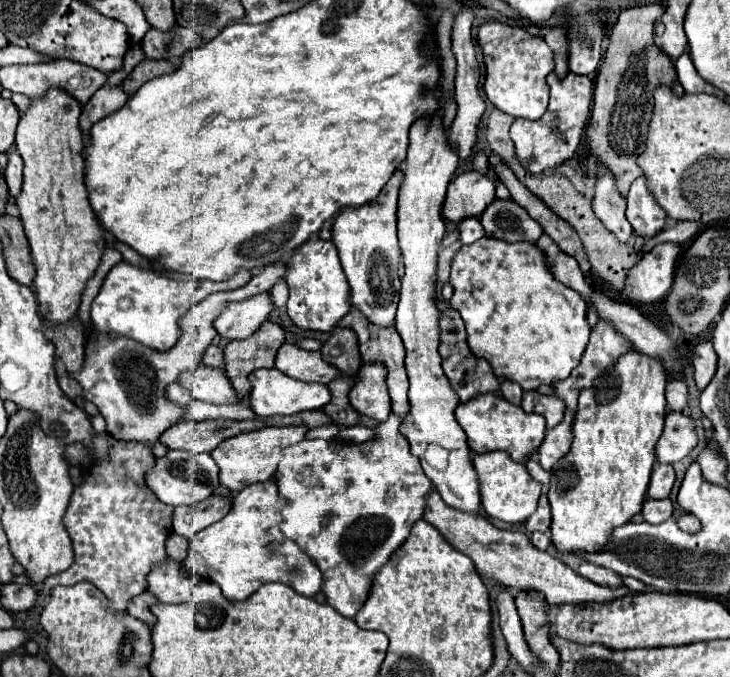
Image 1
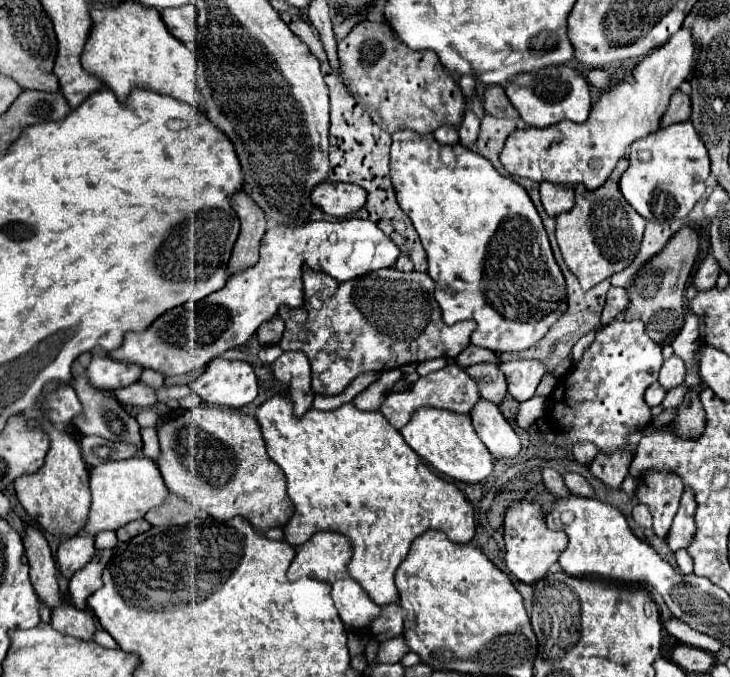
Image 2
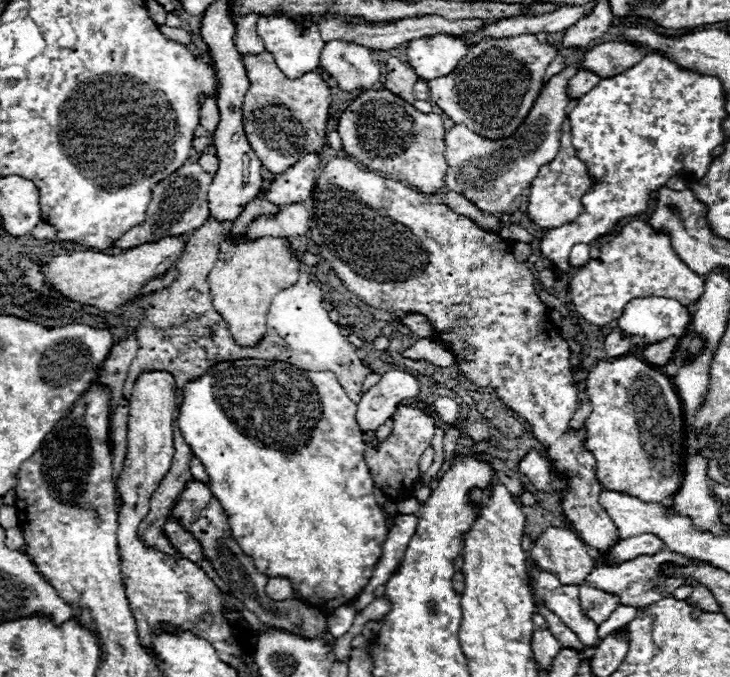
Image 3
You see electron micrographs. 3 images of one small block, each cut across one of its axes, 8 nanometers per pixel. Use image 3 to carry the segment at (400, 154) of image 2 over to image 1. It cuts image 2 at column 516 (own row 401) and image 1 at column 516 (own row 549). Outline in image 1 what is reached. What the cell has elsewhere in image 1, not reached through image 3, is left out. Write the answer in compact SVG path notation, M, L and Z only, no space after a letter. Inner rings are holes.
M484 236L474 244L462 246L452 260L452 272L448 280L454 288L450 306L460 312L466 332L468 346L474 356L490 362L498 378L506 378L518 384L526 384L528 390L536 390L540 384L550 384L570 376L580 364L584 348L590 336L590 324L586 320L586 302L582 296L558 282L552 274L552 266L546 260L546 252L532 242L504 242L498 238Z

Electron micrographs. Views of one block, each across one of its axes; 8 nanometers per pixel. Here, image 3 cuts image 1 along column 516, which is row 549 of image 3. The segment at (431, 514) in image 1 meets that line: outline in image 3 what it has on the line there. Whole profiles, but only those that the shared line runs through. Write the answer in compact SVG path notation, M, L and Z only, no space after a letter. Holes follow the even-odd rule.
M548 528L532 544L530 558L538 568L542 568L546 572L554 572L560 582L582 584L586 580L586 574L590 574L590 570L594 570L594 558L590 554L590 548L570 528Z

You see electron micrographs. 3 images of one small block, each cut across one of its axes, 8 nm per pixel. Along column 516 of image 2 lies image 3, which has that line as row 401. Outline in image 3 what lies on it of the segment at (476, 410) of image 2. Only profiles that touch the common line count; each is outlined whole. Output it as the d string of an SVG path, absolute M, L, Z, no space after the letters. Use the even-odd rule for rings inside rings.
M438 398L434 404L432 404L432 408L434 408L434 412L442 418L442 422L446 422L446 424L454 424L454 420L458 418L458 414L460 414L460 410L458 410L458 404L454 402L454 400L450 400L450 398Z

